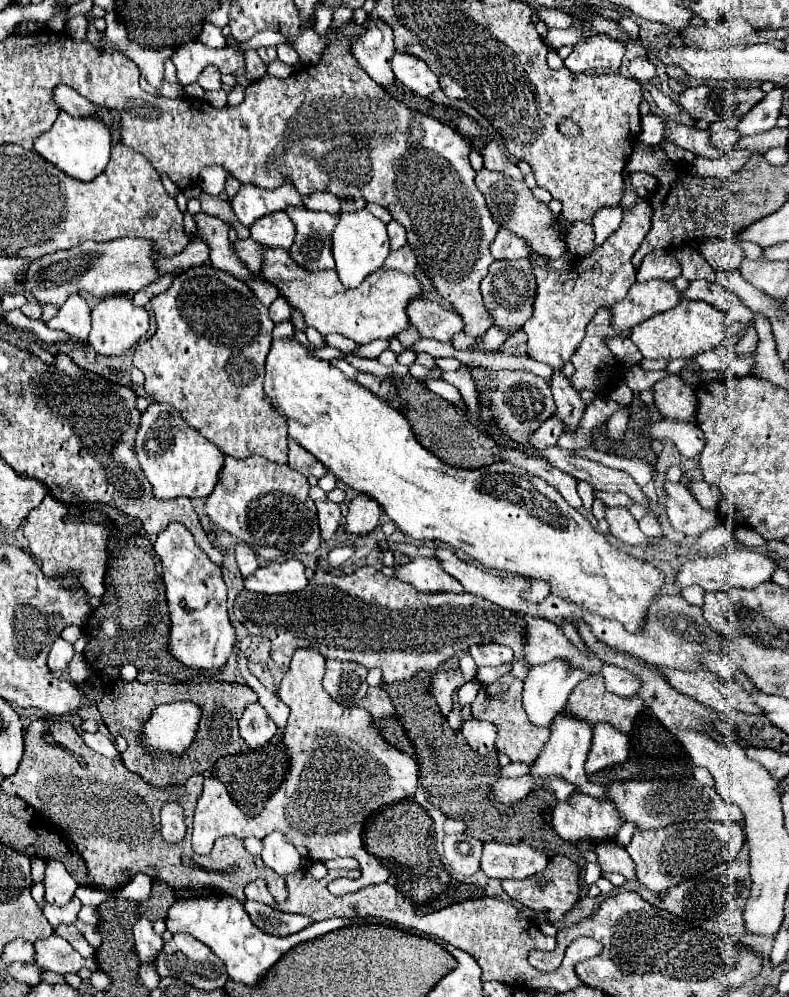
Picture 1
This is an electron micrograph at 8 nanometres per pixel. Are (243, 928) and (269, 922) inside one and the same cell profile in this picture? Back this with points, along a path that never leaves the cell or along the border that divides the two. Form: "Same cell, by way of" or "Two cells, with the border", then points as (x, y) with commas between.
Two cells, with the border (244, 902), (245, 911), (249, 914), (251, 921), (261, 931), (265, 931), (269, 935), (286, 937), (301, 931), (301, 929), (305, 929), (309, 925)

